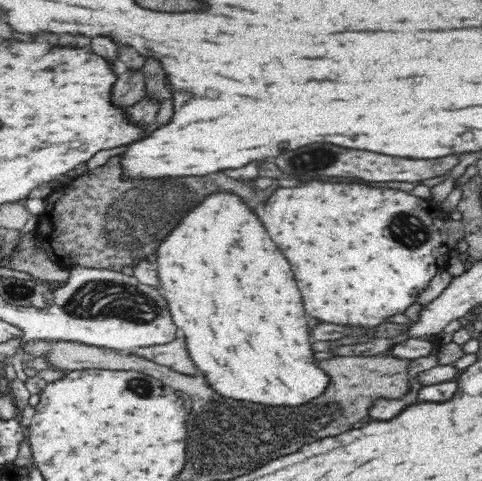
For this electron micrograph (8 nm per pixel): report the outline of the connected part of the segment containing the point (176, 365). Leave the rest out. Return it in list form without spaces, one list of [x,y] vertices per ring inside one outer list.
[[[183,337],[176,338],[170,344],[134,349],[132,352],[176,372],[196,376],[199,368],[192,362],[184,340]]]

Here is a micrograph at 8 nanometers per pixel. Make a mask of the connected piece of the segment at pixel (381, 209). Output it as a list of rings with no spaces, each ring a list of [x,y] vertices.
[[[308,180],[302,184],[296,184],[292,188],[276,188],[272,196],[264,204],[264,216],[262,222],[270,234],[270,238],[278,244],[278,248],[286,254],[288,262],[294,270],[294,280],[298,284],[298,290],[302,294],[304,308],[310,316],[342,325],[362,325],[364,327],[376,327],[382,324],[385,317],[390,315],[402,314],[406,308],[414,304],[416,297],[426,286],[428,282],[447,267],[450,256],[454,248],[448,246],[446,234],[440,232],[434,224],[434,220],[446,220],[445,216],[436,218],[436,214],[444,215],[444,211],[434,200],[422,199],[415,195],[396,190],[396,188],[372,188],[366,184],[346,184],[346,182],[322,182],[322,180]]]

